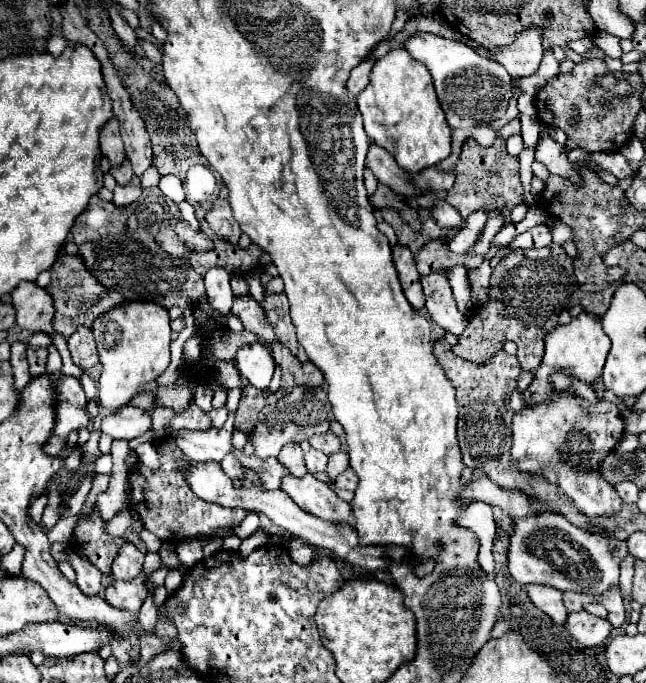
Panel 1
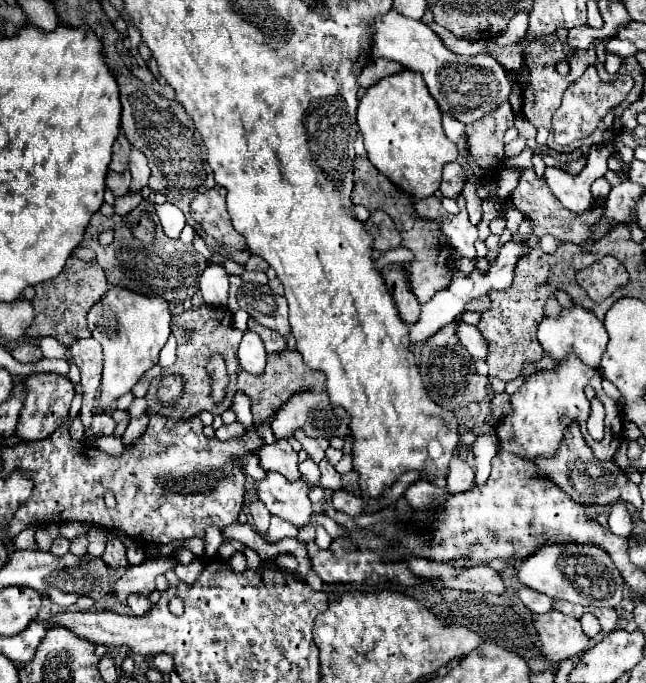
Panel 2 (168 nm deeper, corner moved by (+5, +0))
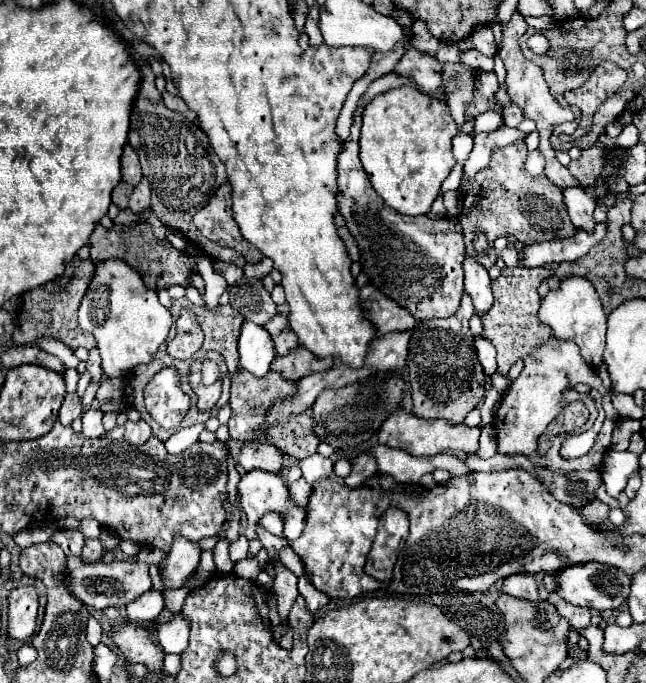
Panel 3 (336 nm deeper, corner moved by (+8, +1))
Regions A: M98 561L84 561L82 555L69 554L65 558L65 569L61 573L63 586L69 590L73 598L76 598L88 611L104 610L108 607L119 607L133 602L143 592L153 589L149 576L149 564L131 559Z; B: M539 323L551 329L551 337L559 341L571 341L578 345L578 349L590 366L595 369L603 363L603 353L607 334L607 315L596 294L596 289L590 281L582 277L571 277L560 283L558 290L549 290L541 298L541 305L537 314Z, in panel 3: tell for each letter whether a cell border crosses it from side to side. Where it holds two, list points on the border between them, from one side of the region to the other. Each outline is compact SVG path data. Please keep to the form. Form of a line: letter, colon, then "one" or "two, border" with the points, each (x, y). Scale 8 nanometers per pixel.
A: one
B: one

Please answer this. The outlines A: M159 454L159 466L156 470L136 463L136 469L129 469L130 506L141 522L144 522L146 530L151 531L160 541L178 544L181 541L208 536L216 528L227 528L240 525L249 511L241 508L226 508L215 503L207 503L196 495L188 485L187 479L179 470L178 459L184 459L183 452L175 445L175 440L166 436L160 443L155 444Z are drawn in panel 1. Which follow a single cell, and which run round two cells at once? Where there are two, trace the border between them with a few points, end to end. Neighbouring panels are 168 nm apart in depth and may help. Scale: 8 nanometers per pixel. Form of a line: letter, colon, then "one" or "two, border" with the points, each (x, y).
A: one

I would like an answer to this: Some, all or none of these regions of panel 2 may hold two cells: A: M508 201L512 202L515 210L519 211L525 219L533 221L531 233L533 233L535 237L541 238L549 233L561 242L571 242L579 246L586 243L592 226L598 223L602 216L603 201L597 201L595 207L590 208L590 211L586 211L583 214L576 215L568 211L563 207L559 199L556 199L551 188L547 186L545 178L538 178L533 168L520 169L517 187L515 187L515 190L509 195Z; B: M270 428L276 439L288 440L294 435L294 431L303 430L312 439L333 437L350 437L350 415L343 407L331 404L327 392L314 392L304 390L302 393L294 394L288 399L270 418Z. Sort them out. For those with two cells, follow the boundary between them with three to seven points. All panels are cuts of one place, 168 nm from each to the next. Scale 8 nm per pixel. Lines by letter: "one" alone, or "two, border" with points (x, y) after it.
A: one
B: one

